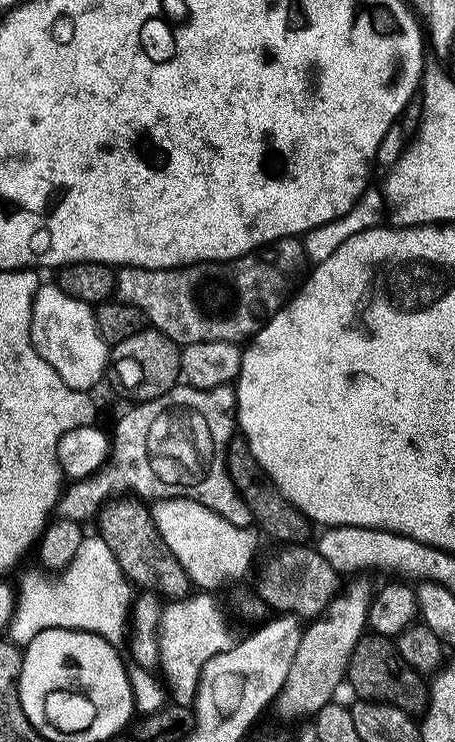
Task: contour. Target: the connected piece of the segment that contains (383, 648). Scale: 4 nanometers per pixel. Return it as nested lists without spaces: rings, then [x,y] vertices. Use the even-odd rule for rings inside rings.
[[[375,634],[365,635],[354,650],[352,661],[348,667],[347,683],[357,692],[361,701],[372,701],[388,704],[400,711],[407,712],[416,718],[427,709],[430,699],[430,688],[425,677],[406,666],[402,654],[391,639]],[[420,712],[420,713],[419,713]]]

